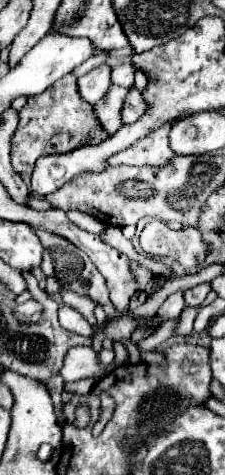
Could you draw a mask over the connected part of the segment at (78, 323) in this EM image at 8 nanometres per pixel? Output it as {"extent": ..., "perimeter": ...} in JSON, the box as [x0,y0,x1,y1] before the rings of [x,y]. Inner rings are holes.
{"extent":[59,305,95,337],"perimeter":[[[61,305],[59,307],[59,323],[61,323],[63,329],[73,331],[73,333],[79,333],[79,335],[85,335],[85,337],[93,337],[95,335],[91,325],[85,321],[85,317],[79,311],[75,311],[73,307],[69,307],[69,305]],[[61,315],[67,315],[67,323],[61,321]]]}

